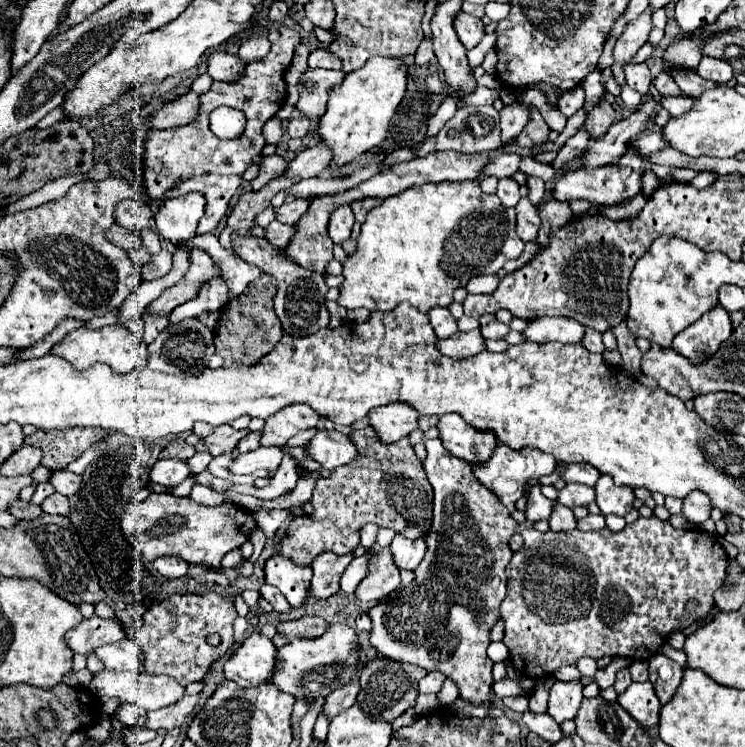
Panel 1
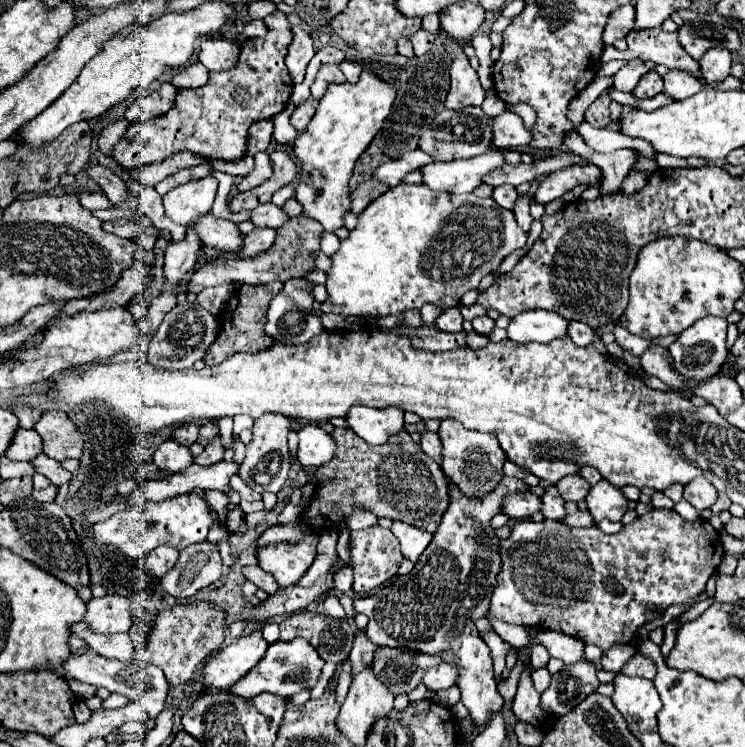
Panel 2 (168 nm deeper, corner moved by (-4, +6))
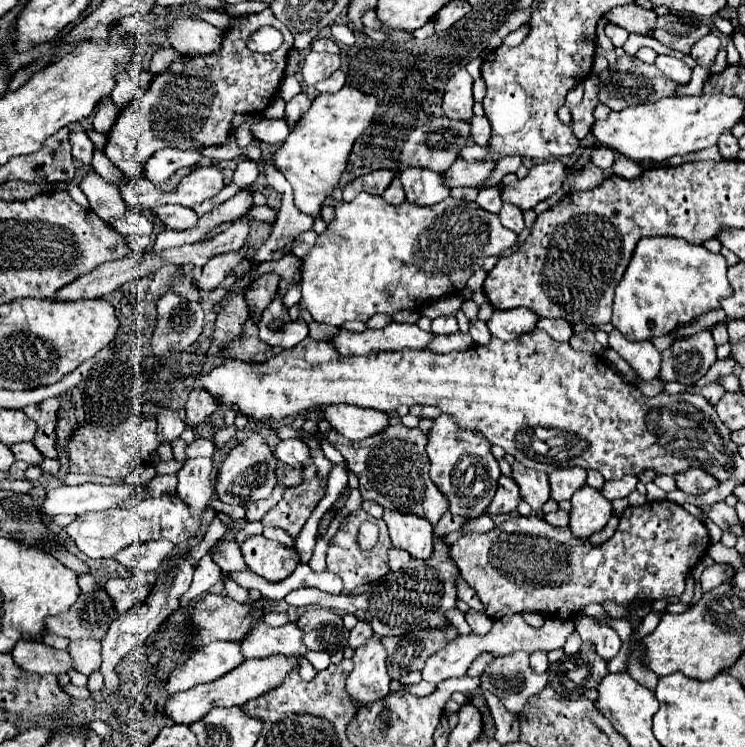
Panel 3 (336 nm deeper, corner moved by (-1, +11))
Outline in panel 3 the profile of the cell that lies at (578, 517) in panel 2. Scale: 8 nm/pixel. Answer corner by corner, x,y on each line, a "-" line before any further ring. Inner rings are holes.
557,510
557,512
551,512
551,514
545,514
543,516
545,522
549,522
551,526
561,526
565,528
569,524
569,512
563,512
563,510

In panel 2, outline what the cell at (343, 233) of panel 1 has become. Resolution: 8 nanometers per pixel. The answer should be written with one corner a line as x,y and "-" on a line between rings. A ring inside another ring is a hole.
362,71
358,83
328,87
306,131
296,137
294,155
302,167
296,199
304,205
304,215
320,221
324,231
336,231
344,227
344,215
350,211
348,179
352,175
354,163
380,131
394,99
396,87
392,83
382,81
374,71

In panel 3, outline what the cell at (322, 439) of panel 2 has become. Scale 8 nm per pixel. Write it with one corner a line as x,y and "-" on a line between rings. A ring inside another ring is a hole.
289,438
279,442
279,446
275,448
275,456
285,464
285,466
301,466
307,464
307,460
311,458
309,454
309,446
301,440
301,438

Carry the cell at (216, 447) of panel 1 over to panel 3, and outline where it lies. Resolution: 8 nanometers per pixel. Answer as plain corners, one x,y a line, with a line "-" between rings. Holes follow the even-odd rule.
193,458
177,472
177,496
181,496
181,500
197,512
197,516
205,510
213,496
211,468
211,458

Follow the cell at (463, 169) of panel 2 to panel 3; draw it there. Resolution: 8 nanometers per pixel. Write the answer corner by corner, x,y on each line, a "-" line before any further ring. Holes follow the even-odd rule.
405,168
397,174
401,186
405,190
405,200
413,204
437,204
449,196
449,188
445,188
445,180
441,174
433,170
421,168

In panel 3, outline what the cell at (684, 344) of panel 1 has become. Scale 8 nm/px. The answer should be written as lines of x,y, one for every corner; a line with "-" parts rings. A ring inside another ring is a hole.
701,330
685,340
677,340
663,352
659,380
673,382
681,380
681,376
687,376
687,384
693,386
707,374
715,360
713,336
709,330

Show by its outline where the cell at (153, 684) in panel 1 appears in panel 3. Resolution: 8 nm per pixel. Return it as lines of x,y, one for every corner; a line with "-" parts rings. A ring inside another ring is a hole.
19,640
13,646
13,662
35,674
61,674
73,668
73,660
67,650
55,650
39,640

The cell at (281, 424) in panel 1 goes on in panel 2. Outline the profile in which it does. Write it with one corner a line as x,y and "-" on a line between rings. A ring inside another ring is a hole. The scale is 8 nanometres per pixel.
264,413
260,419
256,419
254,427
252,427
252,441
250,445
246,445
246,459
242,461
240,467
240,477
258,493
264,491
274,491
278,493
282,483
288,477
290,471
290,455
288,455
288,445
286,445
286,437
292,429
292,417
284,417
282,413

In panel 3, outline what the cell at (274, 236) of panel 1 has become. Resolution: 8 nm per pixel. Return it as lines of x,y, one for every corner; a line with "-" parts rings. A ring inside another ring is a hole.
245,248
237,250
237,252
227,252
227,254
219,254
213,256
213,260
209,260
203,266
203,274
195,280
195,286
199,290
213,290
215,286
219,286
231,272
231,268
235,268
245,256

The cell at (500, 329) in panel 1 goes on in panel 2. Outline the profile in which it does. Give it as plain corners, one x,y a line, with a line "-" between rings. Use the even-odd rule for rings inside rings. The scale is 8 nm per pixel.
476,317
474,321
472,321
472,325
474,325
474,331
476,333
480,333
480,335
490,335
490,331
494,329
494,319
490,319
490,317

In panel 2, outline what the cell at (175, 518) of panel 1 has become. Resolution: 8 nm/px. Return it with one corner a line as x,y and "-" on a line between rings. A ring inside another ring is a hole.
184,493
180,497
172,497
172,501
160,501
160,503
148,501
146,505
120,511
110,519
92,525
92,535
98,543
114,545
132,559
144,559
158,545
168,545
180,551
192,543
206,541
214,521
216,519
212,515
212,507
208,505
208,501
204,501
196,493

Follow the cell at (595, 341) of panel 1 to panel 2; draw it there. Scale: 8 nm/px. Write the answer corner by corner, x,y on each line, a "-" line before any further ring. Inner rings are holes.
570,321
568,335
572,337
572,341
576,345
590,345
594,341
600,341
600,335
590,325
586,325
582,321

